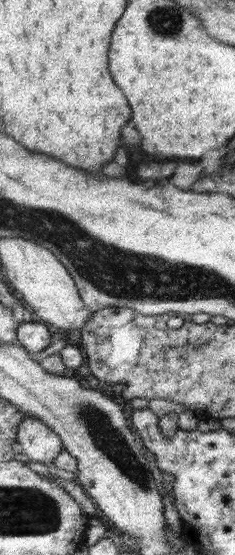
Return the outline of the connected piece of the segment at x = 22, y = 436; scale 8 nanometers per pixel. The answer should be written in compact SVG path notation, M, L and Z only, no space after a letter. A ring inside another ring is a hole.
M25 415L18 432L18 443L29 460L49 466L61 453L59 437L41 420Z

